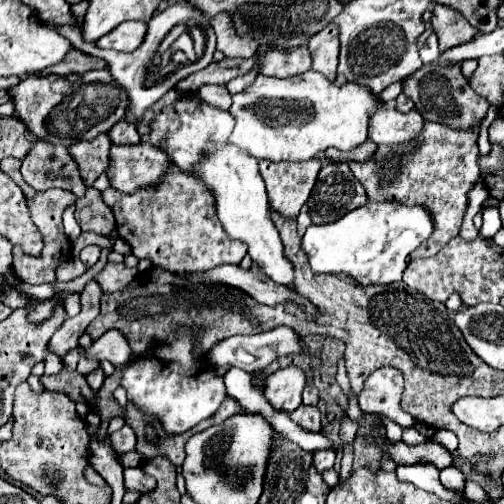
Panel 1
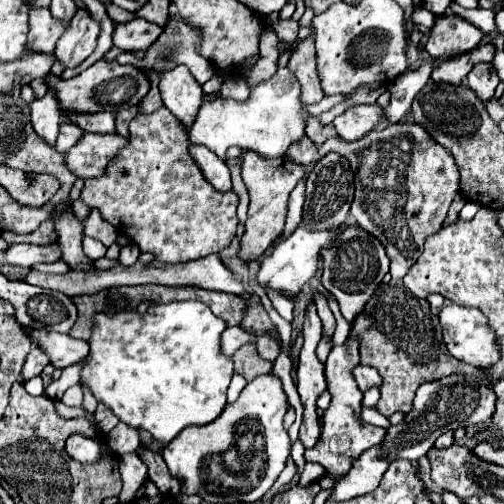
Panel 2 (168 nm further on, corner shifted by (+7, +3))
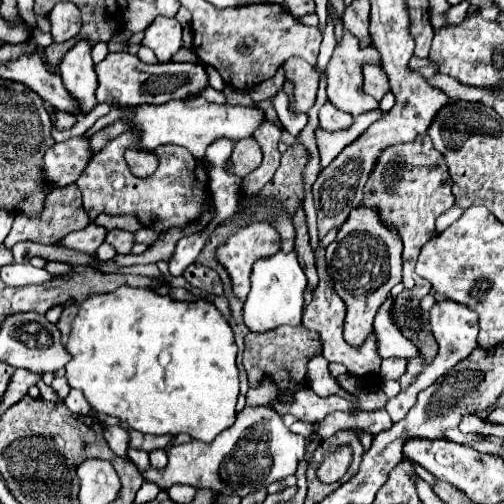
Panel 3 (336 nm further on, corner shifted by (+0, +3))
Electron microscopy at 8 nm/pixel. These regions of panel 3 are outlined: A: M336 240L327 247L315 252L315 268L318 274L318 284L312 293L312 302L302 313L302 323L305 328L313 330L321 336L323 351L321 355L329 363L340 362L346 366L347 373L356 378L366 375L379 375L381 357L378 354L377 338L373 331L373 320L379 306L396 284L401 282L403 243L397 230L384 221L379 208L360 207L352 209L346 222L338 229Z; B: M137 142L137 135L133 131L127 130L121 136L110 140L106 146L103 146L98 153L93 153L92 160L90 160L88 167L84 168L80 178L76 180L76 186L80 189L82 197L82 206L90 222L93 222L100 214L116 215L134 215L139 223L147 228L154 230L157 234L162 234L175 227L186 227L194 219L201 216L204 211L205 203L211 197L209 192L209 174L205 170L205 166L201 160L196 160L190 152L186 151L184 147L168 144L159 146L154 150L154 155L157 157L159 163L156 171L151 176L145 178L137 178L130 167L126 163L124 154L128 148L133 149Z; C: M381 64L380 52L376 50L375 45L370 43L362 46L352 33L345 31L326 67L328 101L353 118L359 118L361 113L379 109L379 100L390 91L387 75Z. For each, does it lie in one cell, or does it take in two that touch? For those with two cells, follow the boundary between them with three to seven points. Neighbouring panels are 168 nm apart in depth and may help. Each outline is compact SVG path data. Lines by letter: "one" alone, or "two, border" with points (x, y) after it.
A: two, border (323, 248), (327, 274), (345, 304), (343, 338), (358, 346), (372, 330)
B: one
C: two, border (380, 66), (366, 63), (361, 68), (362, 89), (378, 101)

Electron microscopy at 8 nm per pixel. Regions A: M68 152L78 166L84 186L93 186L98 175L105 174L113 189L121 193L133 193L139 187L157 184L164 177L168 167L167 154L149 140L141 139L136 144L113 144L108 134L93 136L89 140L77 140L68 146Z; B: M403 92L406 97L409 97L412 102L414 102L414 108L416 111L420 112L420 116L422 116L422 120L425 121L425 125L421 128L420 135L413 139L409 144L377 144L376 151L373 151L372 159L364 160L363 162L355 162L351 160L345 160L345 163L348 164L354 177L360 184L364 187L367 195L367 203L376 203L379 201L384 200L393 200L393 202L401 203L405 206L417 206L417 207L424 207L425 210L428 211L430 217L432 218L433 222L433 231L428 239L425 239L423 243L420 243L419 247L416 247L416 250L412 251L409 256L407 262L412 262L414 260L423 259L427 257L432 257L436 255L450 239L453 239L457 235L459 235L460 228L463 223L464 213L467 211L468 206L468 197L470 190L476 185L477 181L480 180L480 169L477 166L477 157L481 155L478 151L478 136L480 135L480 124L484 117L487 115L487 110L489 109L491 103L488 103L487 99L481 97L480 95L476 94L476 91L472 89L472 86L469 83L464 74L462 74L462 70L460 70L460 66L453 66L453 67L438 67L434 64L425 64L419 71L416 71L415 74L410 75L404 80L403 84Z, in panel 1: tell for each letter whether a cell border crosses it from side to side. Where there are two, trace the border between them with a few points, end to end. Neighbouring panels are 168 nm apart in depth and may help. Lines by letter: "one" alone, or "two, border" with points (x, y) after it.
A: two, border (112, 143), (107, 152), (108, 163), (105, 173)
B: two, border (425, 122), (439, 122), (456, 129), (469, 129), (474, 125), (479, 125)

